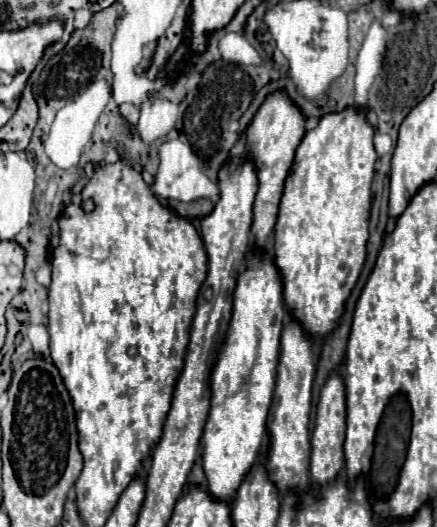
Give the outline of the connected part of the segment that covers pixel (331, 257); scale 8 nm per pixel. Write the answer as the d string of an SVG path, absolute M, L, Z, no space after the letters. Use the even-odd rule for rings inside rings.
M347 106L341 112L329 112L321 116L319 124L313 130L305 132L297 148L293 168L285 180L285 192L281 198L273 240L275 264L283 276L283 290L289 312L297 312L297 316L301 316L301 320L313 328L313 338L325 336L337 326L345 300L349 298L365 262L371 182L377 162L373 134L375 128L367 120L367 108Z

